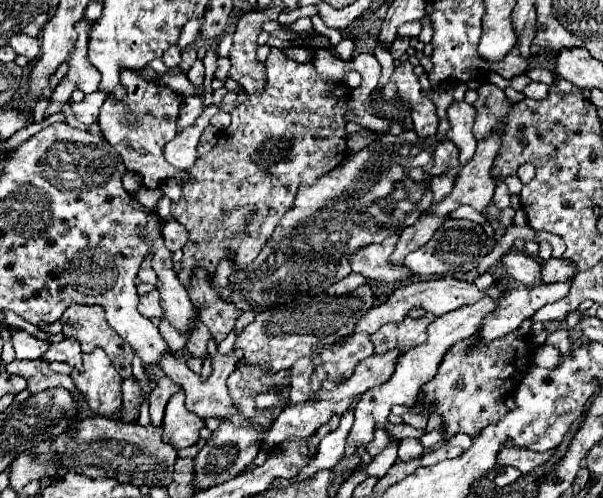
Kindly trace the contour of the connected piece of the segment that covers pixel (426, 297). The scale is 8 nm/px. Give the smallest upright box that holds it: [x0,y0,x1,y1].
[350,277,498,335]

